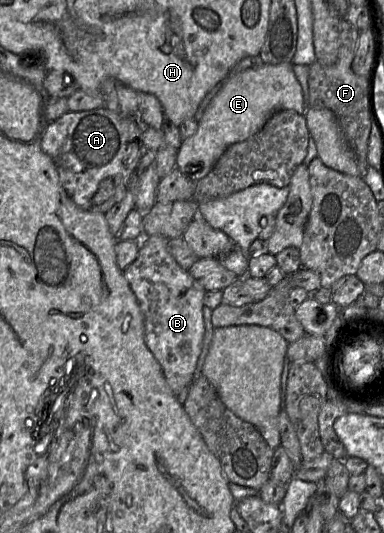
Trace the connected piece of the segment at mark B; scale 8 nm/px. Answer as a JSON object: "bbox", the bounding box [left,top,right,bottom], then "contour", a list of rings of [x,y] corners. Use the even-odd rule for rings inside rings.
{"bbox":[123,235,206,394],"contour":[[[160,235],[144,237],[137,258],[123,272],[144,317],[145,343],[160,364],[167,384],[179,394],[193,381],[202,351],[206,290],[179,266],[168,250],[168,242]]]}

